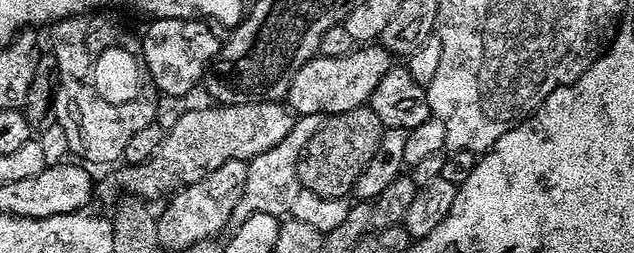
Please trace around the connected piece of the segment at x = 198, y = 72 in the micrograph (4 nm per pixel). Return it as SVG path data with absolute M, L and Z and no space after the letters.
M154 19L151 22L151 27L147 29L143 35L140 35L140 59L144 64L145 74L148 76L150 74L150 79L155 83L159 88L157 89L161 94L176 94L182 96L189 96L189 91L197 85L198 82L203 82L204 76L207 74L208 68L213 64L217 54L218 48L220 46L220 39L214 35L214 27L207 25L205 22L196 20L196 19Z

